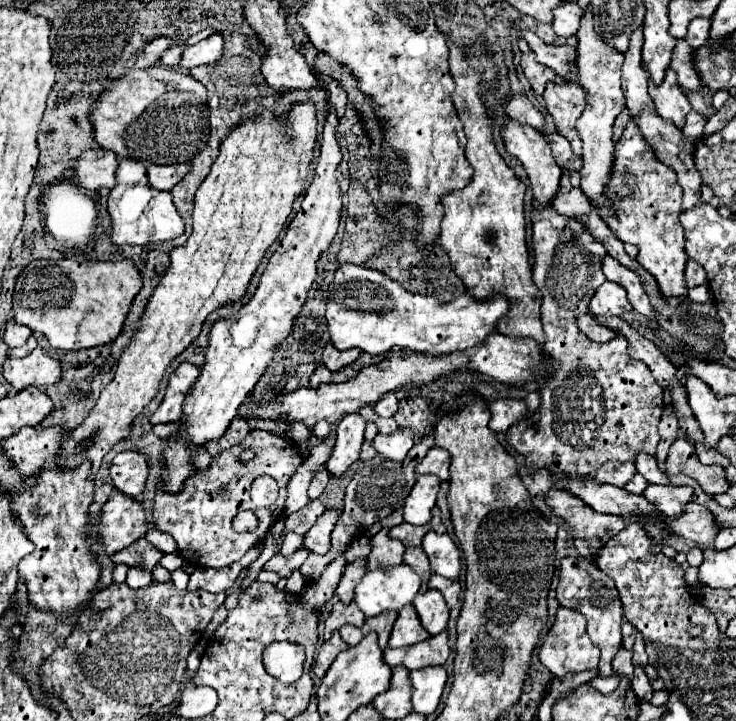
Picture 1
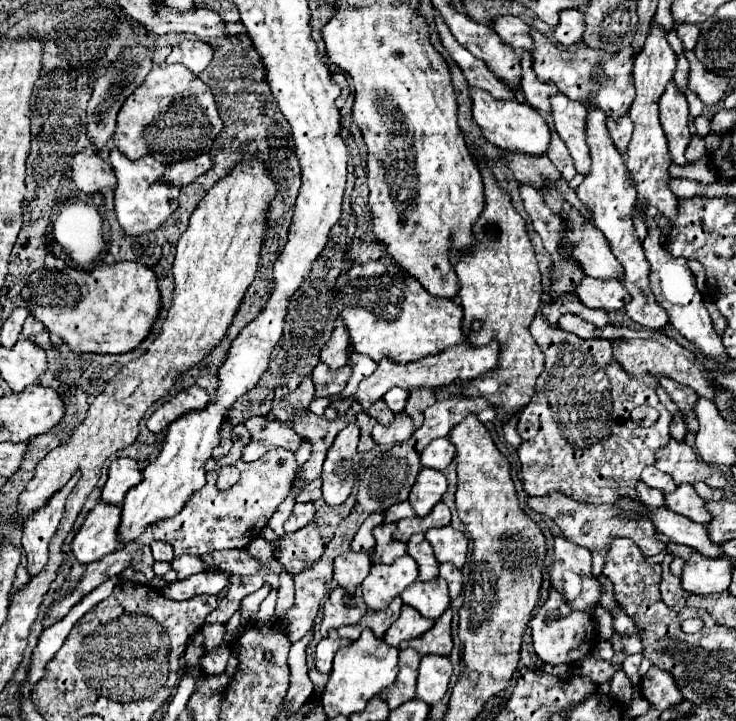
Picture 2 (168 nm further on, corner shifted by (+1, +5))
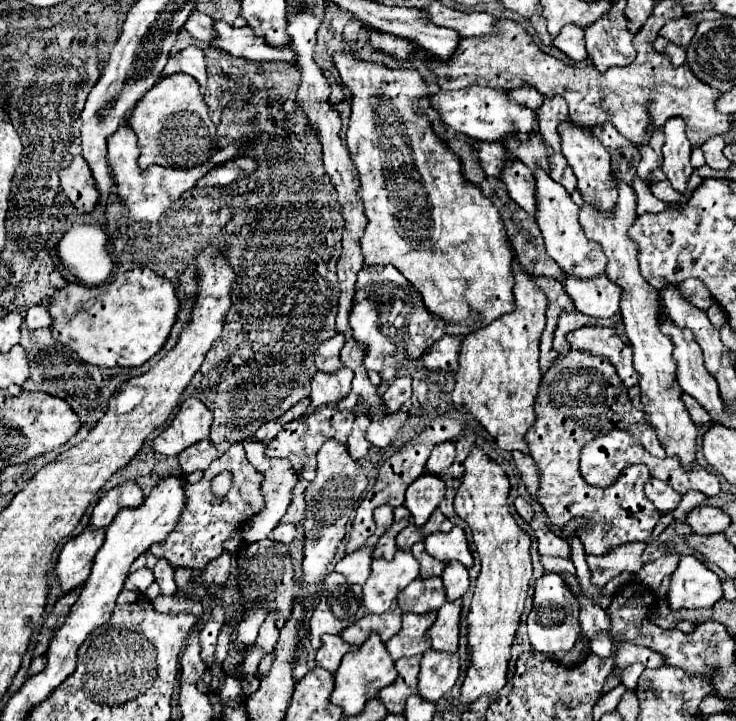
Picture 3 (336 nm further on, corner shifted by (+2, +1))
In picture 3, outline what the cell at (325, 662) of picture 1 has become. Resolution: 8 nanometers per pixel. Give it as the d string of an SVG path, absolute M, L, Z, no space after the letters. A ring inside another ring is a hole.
M324 636L322 638L322 646L316 652L316 662L320 666L324 666L328 672L336 672L340 666L340 660L344 654L352 652L354 646L344 642L342 636Z

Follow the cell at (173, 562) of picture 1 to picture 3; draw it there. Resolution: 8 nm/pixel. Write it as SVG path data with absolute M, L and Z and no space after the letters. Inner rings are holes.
M140 568L140 570L136 570L136 572L132 572L128 578L126 578L126 582L124 582L124 588L126 590L146 590L150 584L154 582L154 574L152 574L152 570L148 570L148 568Z

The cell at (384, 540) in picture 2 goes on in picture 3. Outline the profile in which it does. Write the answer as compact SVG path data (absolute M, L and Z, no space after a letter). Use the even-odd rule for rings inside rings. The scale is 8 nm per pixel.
M404 518L404 520L400 520L400 522L394 522L392 526L390 526L390 530L378 540L378 544L376 544L376 548L374 548L374 558L384 558L384 560L392 560L392 556L394 556L394 550L398 550L398 546L394 544L394 538L396 538L396 534L404 528L404 526L408 526L410 522Z

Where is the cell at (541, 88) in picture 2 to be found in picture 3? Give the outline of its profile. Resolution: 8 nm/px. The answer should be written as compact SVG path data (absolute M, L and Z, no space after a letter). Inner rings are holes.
M546 98L544 106L540 108L538 114L538 126L544 142L554 150L560 152L560 134L558 134L558 124L568 120L568 110L564 106L562 98Z

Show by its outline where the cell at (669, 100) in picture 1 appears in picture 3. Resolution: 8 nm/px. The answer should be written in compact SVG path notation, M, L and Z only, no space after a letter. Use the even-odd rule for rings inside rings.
M682 118L668 120L664 126L664 138L666 140L662 146L662 156L664 156L662 170L664 170L666 178L670 180L670 184L674 186L674 190L684 194L688 180L694 172L694 168L690 164L692 146L684 132L684 120Z

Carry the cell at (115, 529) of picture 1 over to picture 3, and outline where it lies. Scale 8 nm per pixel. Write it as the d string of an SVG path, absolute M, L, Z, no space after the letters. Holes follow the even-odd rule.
M84 530L80 536L68 540L58 556L54 566L54 574L60 580L62 594L68 594L80 588L86 578L88 570L92 568L92 558L104 544L106 530Z

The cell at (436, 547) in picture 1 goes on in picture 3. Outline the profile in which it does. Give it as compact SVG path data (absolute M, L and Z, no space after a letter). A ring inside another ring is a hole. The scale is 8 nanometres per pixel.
M454 526L450 532L430 534L424 540L424 546L426 546L428 554L432 554L434 558L438 558L442 562L458 560L466 568L470 568L472 562L474 562L474 558L470 554L470 548L468 548L466 534L464 534L464 530L460 526Z

